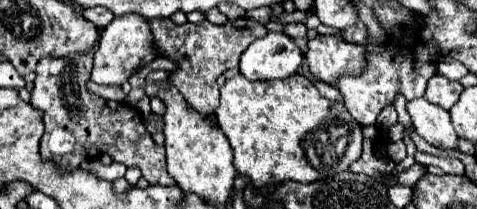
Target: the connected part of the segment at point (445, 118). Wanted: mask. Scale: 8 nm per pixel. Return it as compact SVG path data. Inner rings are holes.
M425 99L407 101L407 113L415 125L415 131L431 145L441 149L457 147L457 133L451 123L451 115L447 109L439 105L431 105Z

